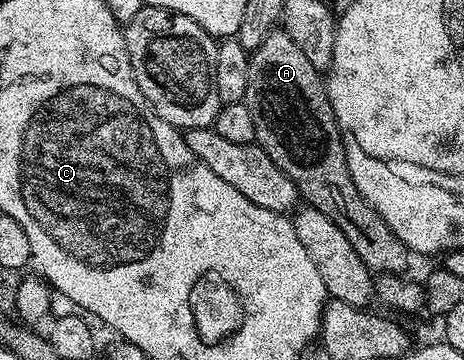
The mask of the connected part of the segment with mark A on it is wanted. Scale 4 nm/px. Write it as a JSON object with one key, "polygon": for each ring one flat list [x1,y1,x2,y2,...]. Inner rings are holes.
{"polygon":[[282,29,271,31,250,56,249,85,243,102,253,116,255,142,269,153,273,165,297,185,302,202,321,209,321,213,349,237,349,245,357,249,357,257,365,261,372,273,406,272,407,262,413,259,412,252,407,250,401,237,385,225,381,213,361,197,357,185,353,185,343,135,333,117,333,105,329,105,324,76,309,65,309,57,301,53,293,37]]}

